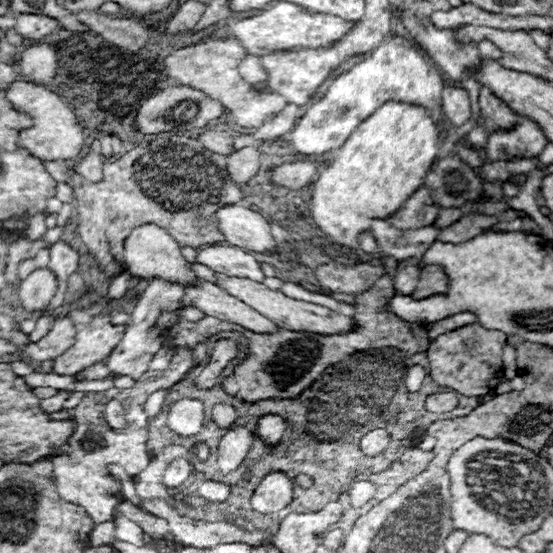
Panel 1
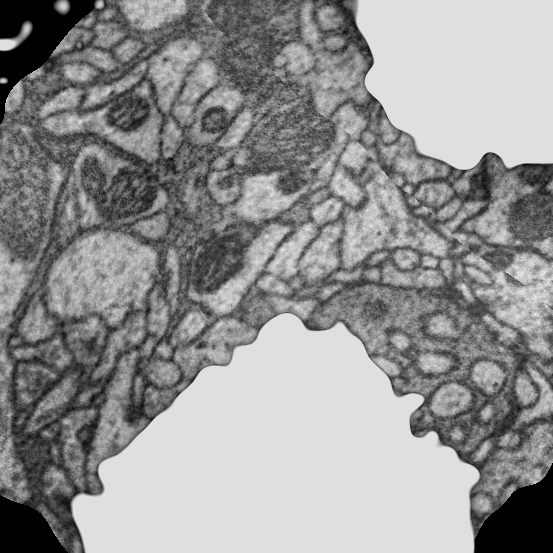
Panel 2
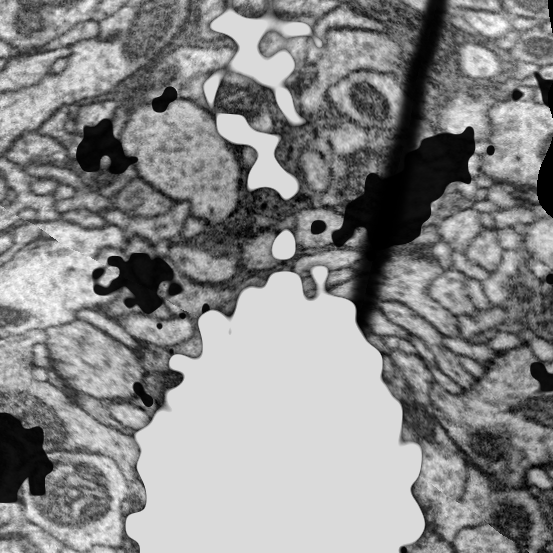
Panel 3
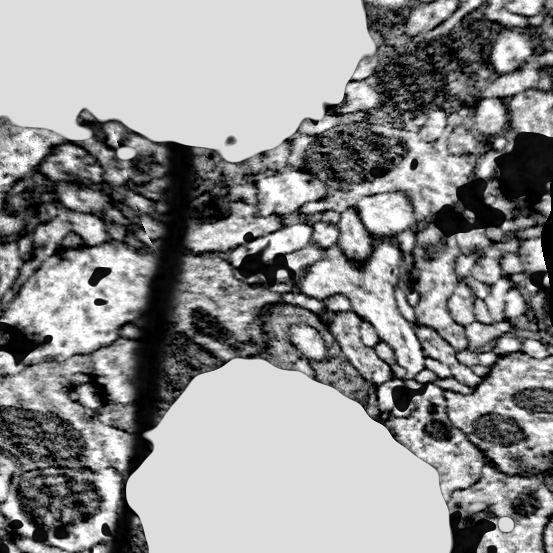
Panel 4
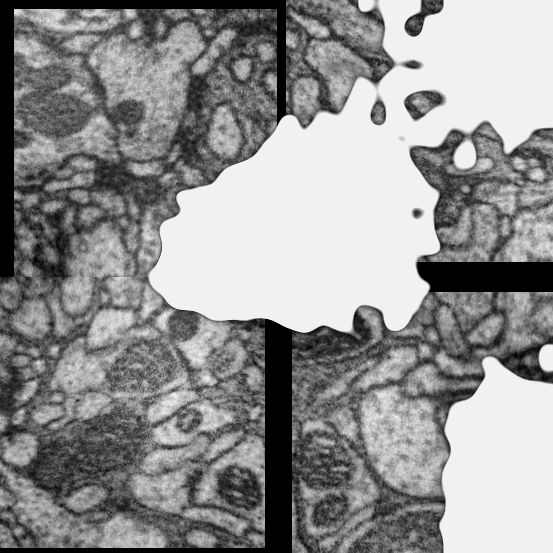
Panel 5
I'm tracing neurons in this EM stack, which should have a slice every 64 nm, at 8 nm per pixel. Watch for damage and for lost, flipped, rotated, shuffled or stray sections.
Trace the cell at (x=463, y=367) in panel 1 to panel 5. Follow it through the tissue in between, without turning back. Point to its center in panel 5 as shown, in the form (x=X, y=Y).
(x=502, y=195)

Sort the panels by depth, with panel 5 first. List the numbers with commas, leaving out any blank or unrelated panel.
5, 2, 4, 3, 1

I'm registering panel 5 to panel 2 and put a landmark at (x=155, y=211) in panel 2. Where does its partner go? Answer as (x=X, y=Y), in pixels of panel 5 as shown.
(x=325, y=422)

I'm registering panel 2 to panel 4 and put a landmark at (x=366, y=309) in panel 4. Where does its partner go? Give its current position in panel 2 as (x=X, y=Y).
(x=394, y=244)

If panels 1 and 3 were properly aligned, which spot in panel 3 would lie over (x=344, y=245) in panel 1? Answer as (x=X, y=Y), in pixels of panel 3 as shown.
(x=213, y=234)

